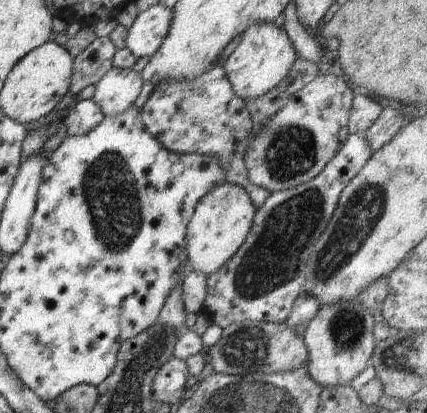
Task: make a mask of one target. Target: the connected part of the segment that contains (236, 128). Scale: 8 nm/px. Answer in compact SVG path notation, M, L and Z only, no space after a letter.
M214 64L203 75L195 77L193 81L170 80L159 83L140 111L146 131L164 149L179 155L197 154L215 157L215 161L218 161L225 173L226 182L239 185L245 190L251 185L247 176L244 155L248 148L247 141L251 141L255 124L247 110L246 101L241 99L239 95L235 95L222 64Z

